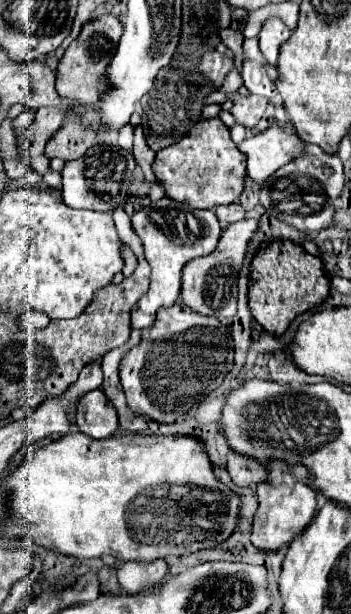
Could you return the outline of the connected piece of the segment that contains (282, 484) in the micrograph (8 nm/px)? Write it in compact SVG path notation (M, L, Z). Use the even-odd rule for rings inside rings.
M281 460L269 462L265 482L257 484L259 508L253 520L253 544L257 548L263 548L267 552L281 550L309 526L317 512L319 492L305 480L313 480L313 476L303 464L295 464L293 468L289 468L289 464L281 464Z

